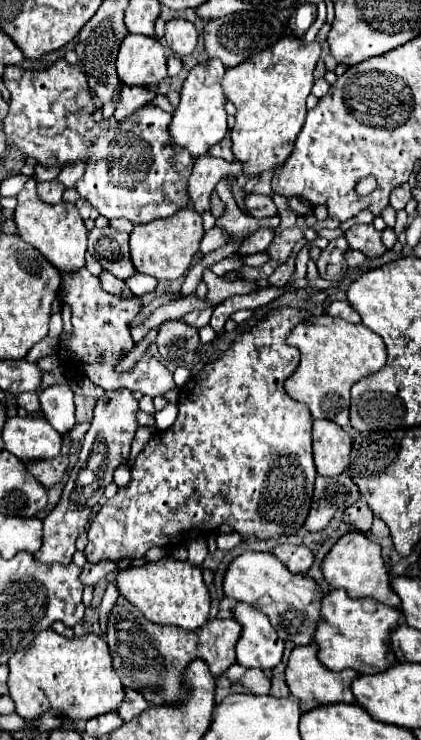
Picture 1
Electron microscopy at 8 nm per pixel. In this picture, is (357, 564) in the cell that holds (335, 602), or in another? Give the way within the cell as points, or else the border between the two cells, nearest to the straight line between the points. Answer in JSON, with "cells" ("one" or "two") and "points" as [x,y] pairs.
{"cells":"two","points":[[332,588],[346,589],[350,597],[356,599],[374,598],[380,601],[380,603],[388,605],[388,607],[399,608]]}

